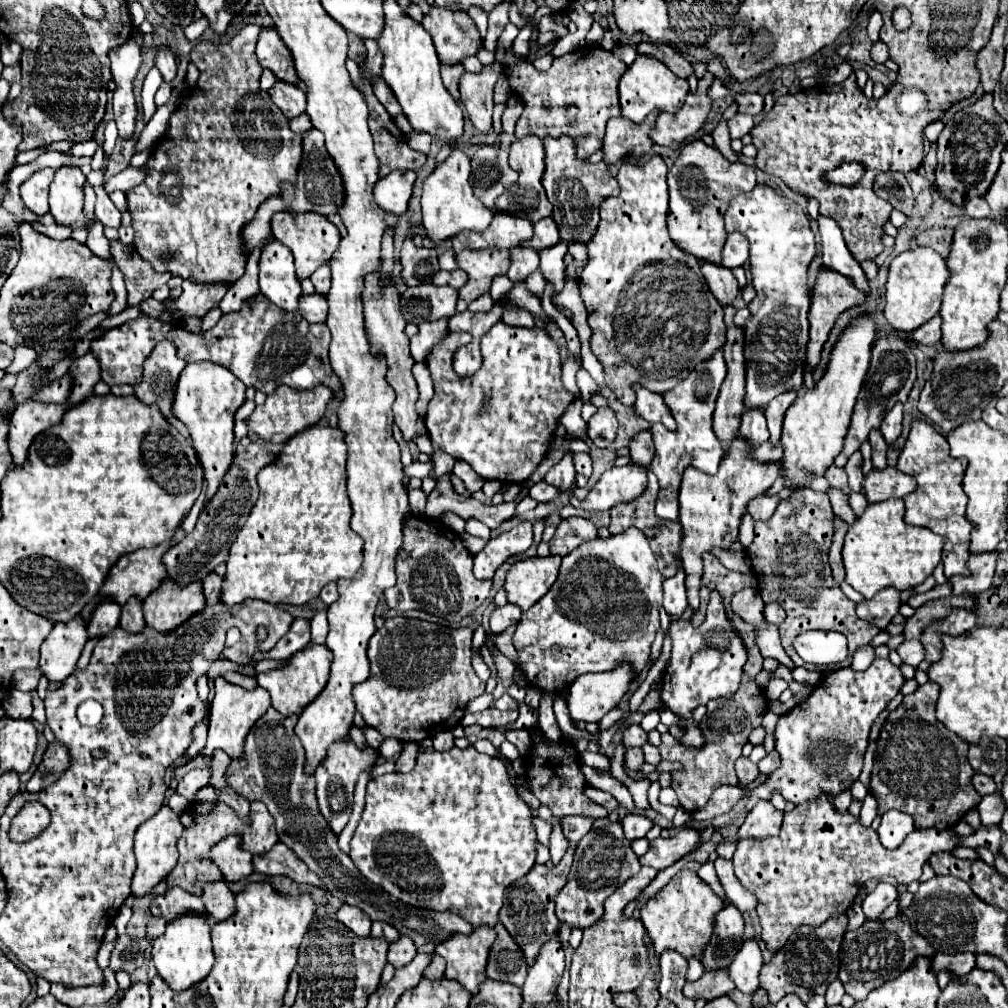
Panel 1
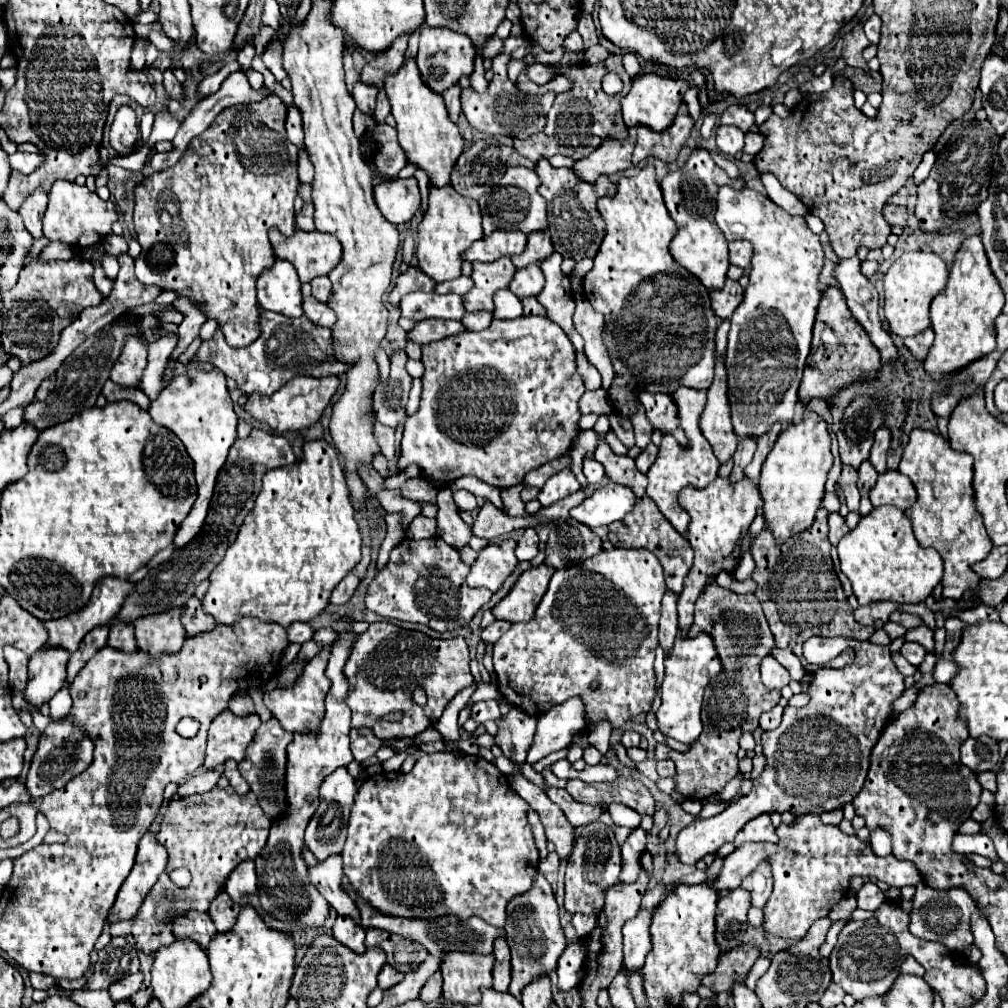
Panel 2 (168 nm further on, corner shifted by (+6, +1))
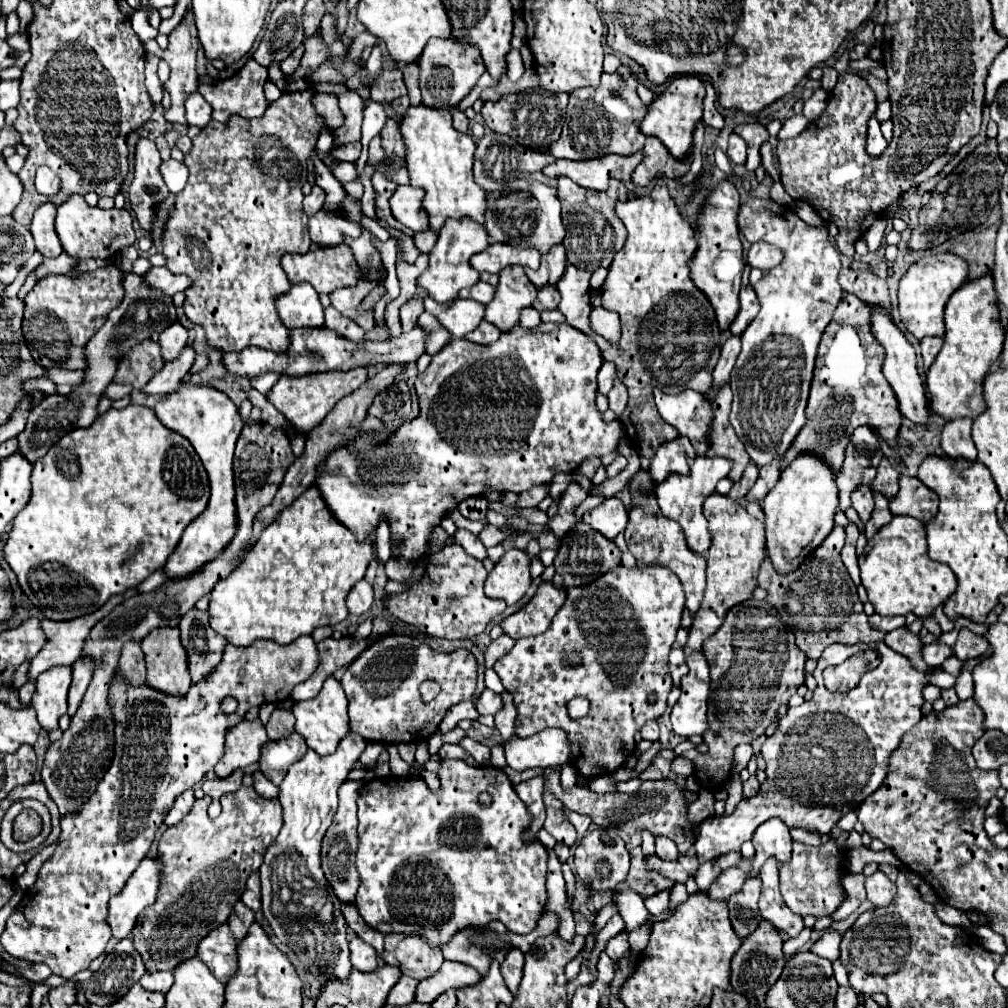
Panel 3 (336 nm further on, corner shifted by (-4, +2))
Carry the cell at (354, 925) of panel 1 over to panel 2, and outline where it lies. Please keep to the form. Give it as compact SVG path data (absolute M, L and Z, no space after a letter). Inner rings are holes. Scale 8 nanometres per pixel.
M337 915L333 921L333 937L341 943L345 943L345 947L349 947L355 953L363 953L365 951L365 929L361 925L357 925L351 917L343 917Z

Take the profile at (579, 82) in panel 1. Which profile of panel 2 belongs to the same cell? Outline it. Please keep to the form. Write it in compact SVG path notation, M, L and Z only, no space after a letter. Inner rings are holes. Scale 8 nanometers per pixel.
M609 55L603 63L595 63L595 65L587 65L587 63L571 65L563 73L563 77L567 77L571 81L571 89L555 97L555 103L553 103L551 111L547 113L545 129L527 137L527 139L513 139L515 151L519 151L523 157L531 159L533 163L537 163L541 157L551 157L557 153L571 157L571 159L583 159L589 153L593 153L605 137L623 139L627 135L627 125L623 123L619 101L621 101L623 93L629 91L631 77L623 69L621 55ZM607 73L617 73L621 77L621 81L623 81L621 93L607 95L603 91L601 79Z

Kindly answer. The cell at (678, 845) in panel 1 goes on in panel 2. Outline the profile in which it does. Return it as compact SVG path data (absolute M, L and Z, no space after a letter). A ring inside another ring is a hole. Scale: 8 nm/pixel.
M861 641L851 665L843 669L817 669L809 685L809 705L803 709L785 707L781 725L763 733L761 745L767 765L753 781L751 793L731 803L723 813L711 819L697 819L681 829L675 843L679 861L695 865L707 853L715 853L723 843L733 841L737 831L761 813L823 813L853 801L865 783L871 749L893 715L891 703L905 689L903 675L889 655L891 651L885 645ZM875 721L883 721L883 727L875 725ZM783 773L787 773L787 779L783 779Z

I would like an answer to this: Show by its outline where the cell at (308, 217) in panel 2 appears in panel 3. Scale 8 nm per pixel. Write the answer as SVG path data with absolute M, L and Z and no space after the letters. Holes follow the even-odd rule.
M313 186L313 192L305 198L305 214L308 217L313 216L315 212L319 212L321 208L323 208L323 200L325 200L325 196L323 196L323 190L319 188L319 186Z

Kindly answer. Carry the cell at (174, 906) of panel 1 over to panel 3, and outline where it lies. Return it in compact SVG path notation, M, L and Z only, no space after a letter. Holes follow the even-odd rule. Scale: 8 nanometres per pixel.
M221 924L205 936L199 944L197 956L207 964L221 984L227 984L229 978L237 972L237 942L227 924Z

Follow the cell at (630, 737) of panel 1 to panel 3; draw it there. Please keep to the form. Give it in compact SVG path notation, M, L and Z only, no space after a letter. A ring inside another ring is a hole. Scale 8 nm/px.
M655 720L647 722L647 724L641 728L641 738L643 738L643 740L651 740L651 742L659 740L659 724L657 724Z

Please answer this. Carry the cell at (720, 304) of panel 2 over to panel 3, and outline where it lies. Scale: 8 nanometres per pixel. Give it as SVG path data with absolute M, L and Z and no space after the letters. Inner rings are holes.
M743 286L741 294L739 294L739 302L741 302L741 310L739 316L735 318L735 324L731 324L731 334L733 336L741 336L743 330L751 324L751 320L757 316L759 312L759 300L755 296L755 290L751 286Z

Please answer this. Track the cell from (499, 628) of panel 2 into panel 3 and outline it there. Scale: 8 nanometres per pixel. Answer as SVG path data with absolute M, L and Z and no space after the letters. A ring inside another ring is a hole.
M501 636L499 640L493 640L493 642L485 648L485 666L487 666L487 668L493 668L493 664L495 664L501 656L505 656L505 654L513 648L513 644L515 644L515 640L511 640L509 636Z

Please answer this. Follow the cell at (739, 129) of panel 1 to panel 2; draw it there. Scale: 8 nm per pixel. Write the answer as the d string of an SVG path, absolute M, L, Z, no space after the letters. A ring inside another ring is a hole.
M719 125L717 131L717 147L727 155L737 155L743 149L743 131L735 125Z

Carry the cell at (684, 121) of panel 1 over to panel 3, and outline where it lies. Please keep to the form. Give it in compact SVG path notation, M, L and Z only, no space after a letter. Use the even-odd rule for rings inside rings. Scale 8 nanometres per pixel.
M649 136L643 148L643 162L637 166L631 180L637 186L647 186L653 178L661 178L661 176L681 178L689 172L689 166L691 166L691 156L679 162L667 152L667 148L659 140Z

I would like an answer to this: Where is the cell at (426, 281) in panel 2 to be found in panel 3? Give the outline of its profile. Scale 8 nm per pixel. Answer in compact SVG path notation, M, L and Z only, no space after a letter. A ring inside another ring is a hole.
M417 290L417 294L401 308L401 330L403 332L409 332L417 326L417 318L425 310L425 306L423 306L425 296L427 296L427 292Z

